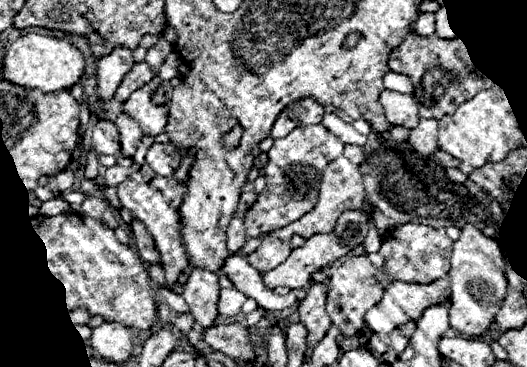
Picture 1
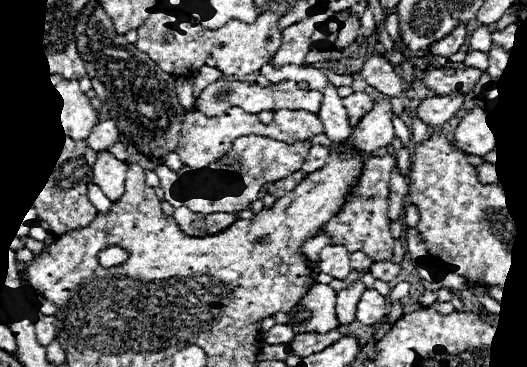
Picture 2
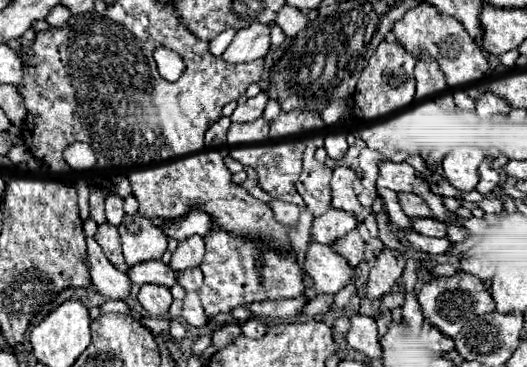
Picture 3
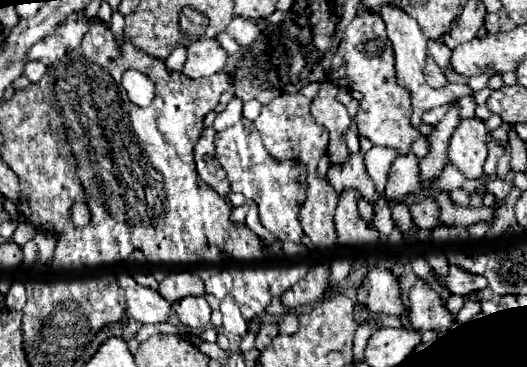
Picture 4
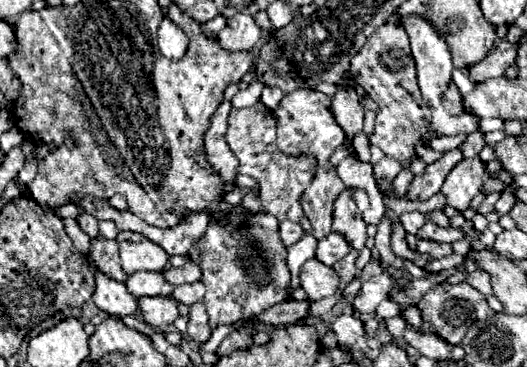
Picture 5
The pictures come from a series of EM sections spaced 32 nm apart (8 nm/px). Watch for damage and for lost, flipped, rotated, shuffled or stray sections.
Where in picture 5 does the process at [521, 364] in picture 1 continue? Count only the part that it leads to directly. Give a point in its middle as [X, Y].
[502, 0]

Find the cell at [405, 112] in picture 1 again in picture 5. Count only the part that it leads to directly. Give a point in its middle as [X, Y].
[242, 32]

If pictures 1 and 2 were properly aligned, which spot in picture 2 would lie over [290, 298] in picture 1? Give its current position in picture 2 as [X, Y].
[304, 73]

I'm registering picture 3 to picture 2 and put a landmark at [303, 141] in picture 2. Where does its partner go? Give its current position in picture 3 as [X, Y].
[303, 196]

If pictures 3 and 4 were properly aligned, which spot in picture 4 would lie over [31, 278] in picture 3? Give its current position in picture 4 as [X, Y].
[63, 318]

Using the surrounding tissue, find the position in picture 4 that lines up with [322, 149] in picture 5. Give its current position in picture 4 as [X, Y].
[309, 154]

